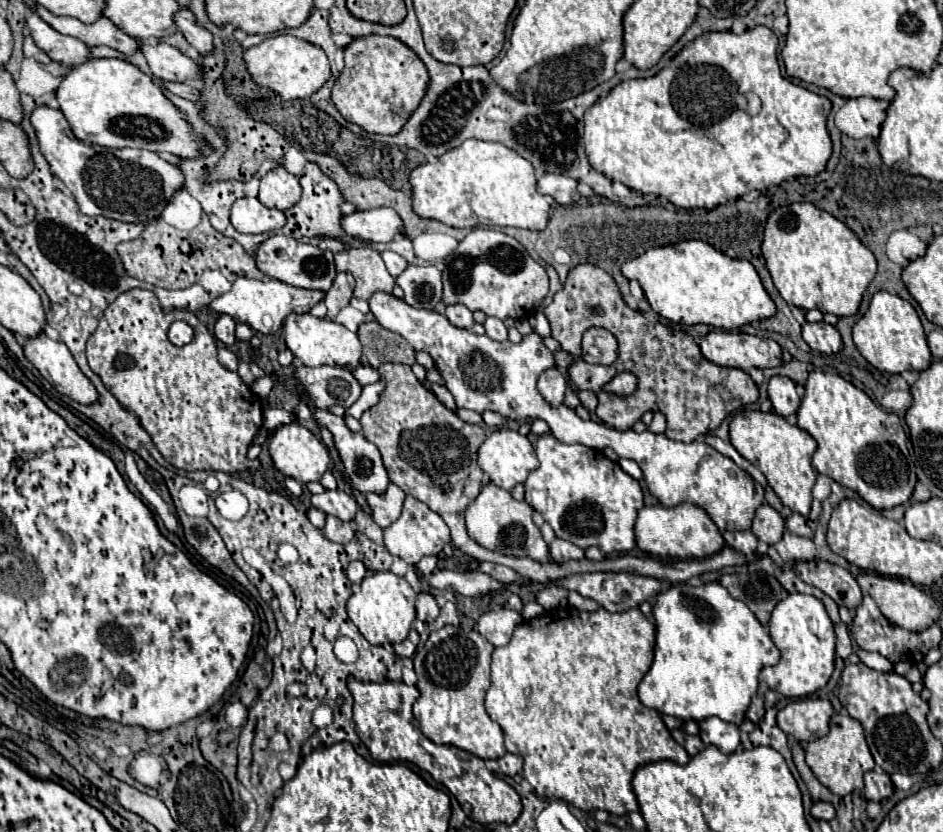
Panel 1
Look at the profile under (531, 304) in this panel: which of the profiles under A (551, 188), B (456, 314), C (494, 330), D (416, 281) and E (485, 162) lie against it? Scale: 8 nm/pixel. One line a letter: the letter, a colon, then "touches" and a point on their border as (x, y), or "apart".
A: apart
B: touches (461, 304)
C: touches (495, 316)
D: touches (442, 287)
E: touches (481, 226)

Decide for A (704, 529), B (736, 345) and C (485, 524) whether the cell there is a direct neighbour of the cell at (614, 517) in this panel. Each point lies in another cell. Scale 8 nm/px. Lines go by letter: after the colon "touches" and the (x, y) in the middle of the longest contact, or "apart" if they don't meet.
A: touches (634, 525)
B: apart
C: touches (528, 504)

